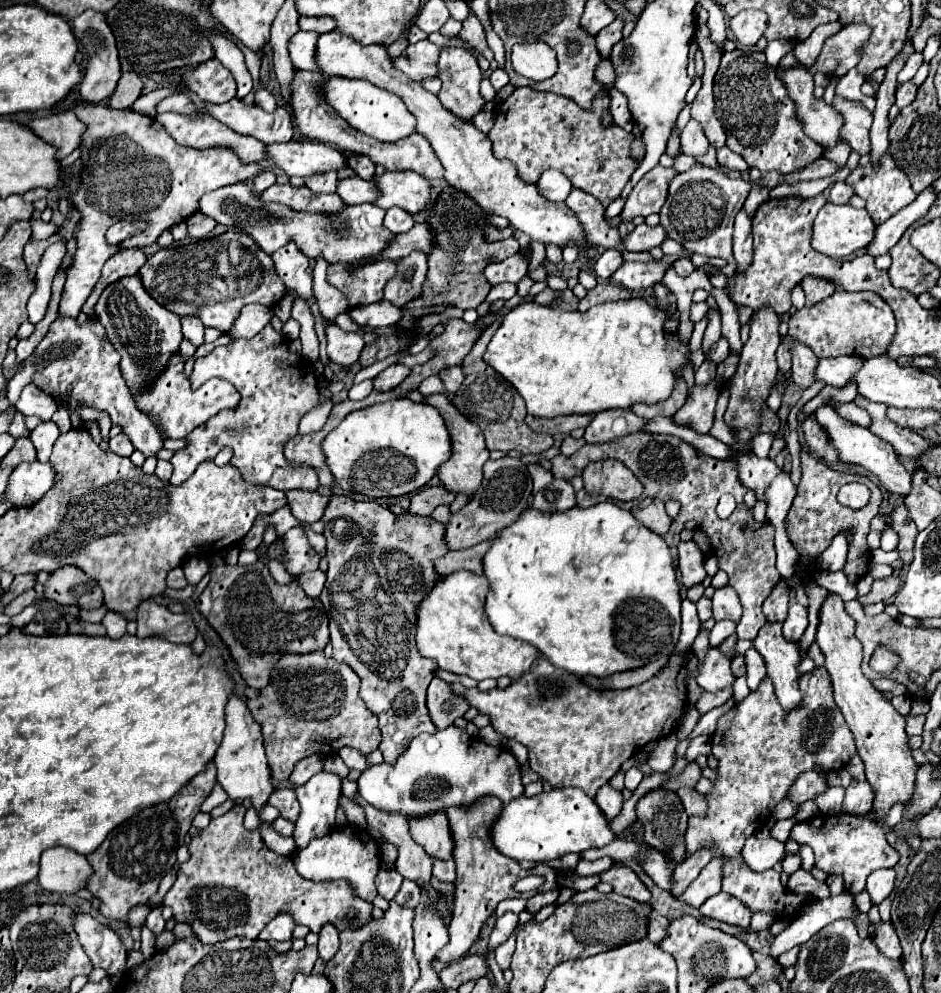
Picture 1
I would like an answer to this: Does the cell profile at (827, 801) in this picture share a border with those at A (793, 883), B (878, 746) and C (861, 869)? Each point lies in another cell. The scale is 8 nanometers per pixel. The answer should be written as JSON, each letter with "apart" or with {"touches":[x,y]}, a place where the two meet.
{"A":"apart","B":"apart","C":{"touches":[831,814]}}

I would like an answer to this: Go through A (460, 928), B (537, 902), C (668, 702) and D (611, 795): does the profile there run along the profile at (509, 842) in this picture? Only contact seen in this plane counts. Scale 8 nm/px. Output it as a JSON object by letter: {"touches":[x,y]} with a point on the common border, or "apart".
{"A":{"touches":[494,843]},"B":"apart","C":{"touches":[571,786]},"D":{"touches":[601,810]}}

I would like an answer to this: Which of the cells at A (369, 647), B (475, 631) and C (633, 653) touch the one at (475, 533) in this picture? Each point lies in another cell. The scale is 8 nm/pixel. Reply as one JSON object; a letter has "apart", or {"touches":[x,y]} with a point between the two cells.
{"A":{"touches":[445,537]},"B":"apart","C":{"touches":[513,522]}}

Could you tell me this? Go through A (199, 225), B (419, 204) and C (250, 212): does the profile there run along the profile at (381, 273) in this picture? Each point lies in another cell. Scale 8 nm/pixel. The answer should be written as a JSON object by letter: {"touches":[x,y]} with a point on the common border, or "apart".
{"A":"apart","B":"apart","C":{"touches":[343,262]}}

